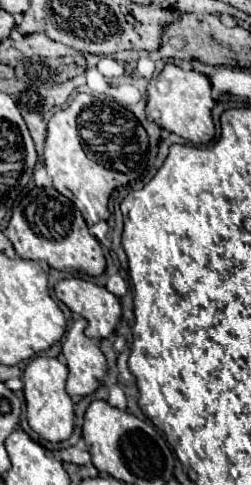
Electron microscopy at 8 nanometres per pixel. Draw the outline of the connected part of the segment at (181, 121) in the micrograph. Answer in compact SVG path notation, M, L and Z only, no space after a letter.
M166 63L162 73L148 83L148 105L146 115L158 123L162 129L176 133L192 143L210 143L216 135L212 121L212 85L204 73L184 71L174 63Z

